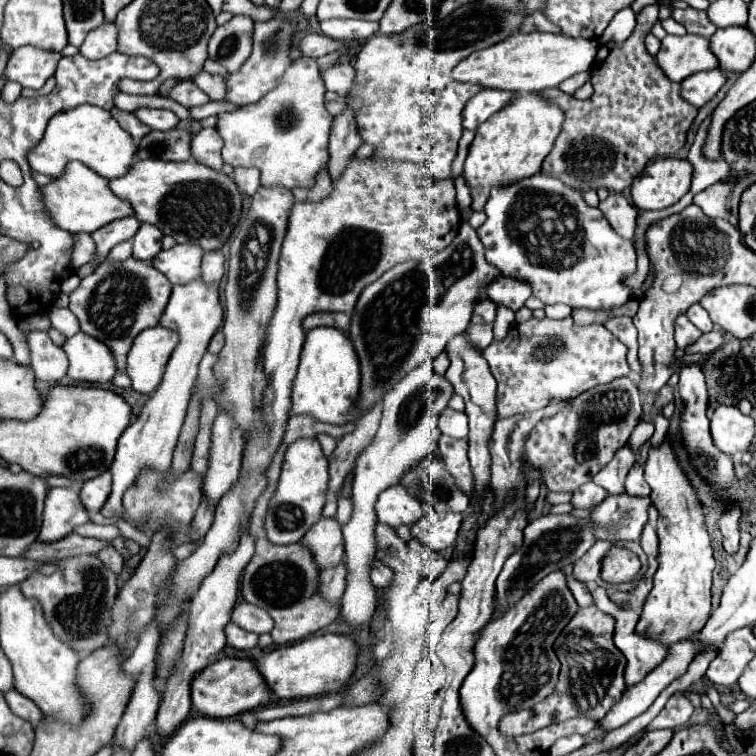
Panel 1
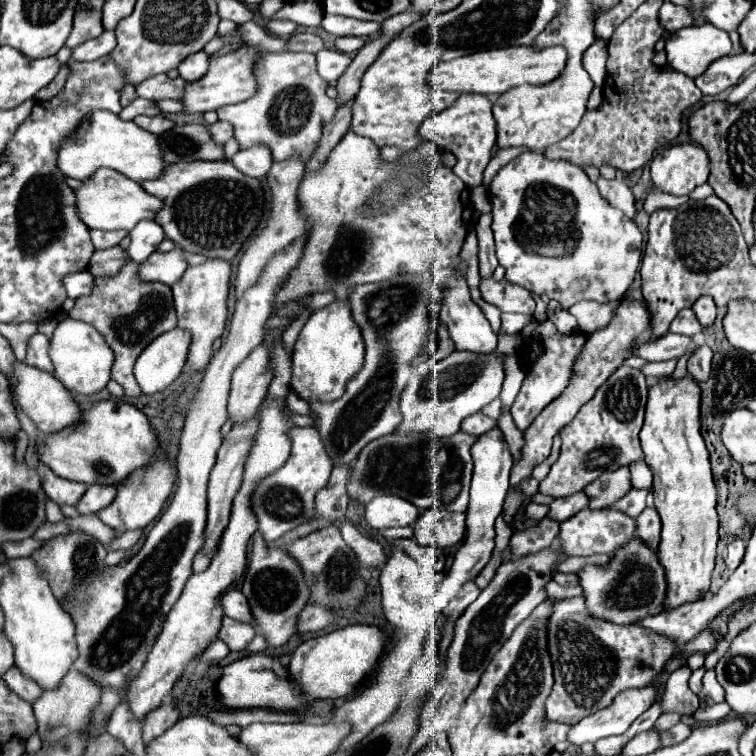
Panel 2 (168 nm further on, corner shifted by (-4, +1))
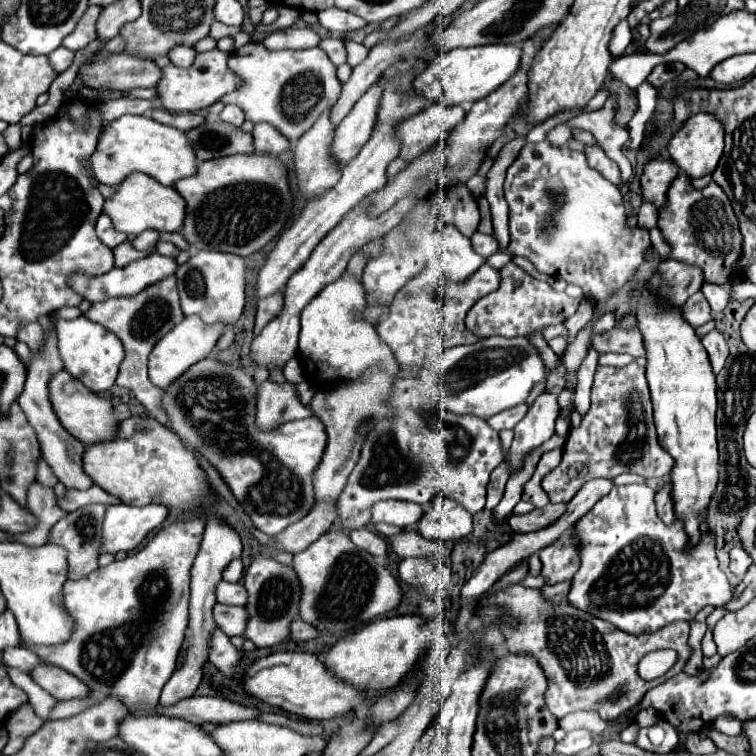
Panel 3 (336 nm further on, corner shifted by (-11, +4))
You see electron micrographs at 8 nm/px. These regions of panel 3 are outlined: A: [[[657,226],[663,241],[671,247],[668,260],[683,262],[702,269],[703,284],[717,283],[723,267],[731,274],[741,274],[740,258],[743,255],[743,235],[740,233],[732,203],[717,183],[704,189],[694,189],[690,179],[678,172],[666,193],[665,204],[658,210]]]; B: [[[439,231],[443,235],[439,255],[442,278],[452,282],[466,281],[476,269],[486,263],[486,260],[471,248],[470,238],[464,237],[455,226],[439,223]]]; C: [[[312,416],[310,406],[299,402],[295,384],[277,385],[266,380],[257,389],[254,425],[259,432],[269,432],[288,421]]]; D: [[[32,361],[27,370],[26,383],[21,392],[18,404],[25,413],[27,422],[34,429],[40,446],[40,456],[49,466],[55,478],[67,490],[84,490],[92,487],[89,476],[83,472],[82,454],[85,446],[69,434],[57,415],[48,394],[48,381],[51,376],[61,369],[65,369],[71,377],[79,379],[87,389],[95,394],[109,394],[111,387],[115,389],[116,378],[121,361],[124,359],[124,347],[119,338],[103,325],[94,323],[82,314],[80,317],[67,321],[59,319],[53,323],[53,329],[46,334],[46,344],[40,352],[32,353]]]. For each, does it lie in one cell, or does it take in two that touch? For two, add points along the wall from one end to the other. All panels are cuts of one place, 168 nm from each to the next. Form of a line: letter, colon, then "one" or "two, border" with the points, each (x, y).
A: one
B: one
C: one
D: two, border (53, 328), (55, 331), (56, 349), (64, 368)

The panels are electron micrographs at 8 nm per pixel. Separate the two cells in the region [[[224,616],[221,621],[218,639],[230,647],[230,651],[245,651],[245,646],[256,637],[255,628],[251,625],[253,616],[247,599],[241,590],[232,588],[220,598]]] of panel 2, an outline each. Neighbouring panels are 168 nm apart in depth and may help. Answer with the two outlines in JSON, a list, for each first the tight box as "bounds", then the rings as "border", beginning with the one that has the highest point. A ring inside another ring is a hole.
[{"bounds":[220,588,253,624],"border":[[[236,588],[227,590],[220,598],[220,605],[228,618],[252,624],[253,616],[248,601],[241,590],[237,590]]]},{"bounds":[218,615,257,651],"border":[[[224,615],[218,639],[230,647],[230,651],[245,651],[245,646],[257,635],[255,628],[247,622],[239,622]]]}]

